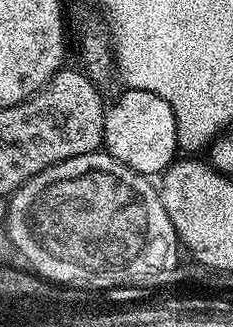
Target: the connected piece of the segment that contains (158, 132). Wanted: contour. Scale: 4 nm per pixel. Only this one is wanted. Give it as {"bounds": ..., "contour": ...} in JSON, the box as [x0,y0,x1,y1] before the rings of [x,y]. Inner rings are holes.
{"bounds":[102,88,179,177],"contour":[[[123,88],[121,92],[114,105],[112,101],[106,110],[102,135],[105,152],[144,177],[165,173],[179,152],[176,115],[172,115],[172,107],[168,107],[160,95],[152,95],[152,91]]]}

